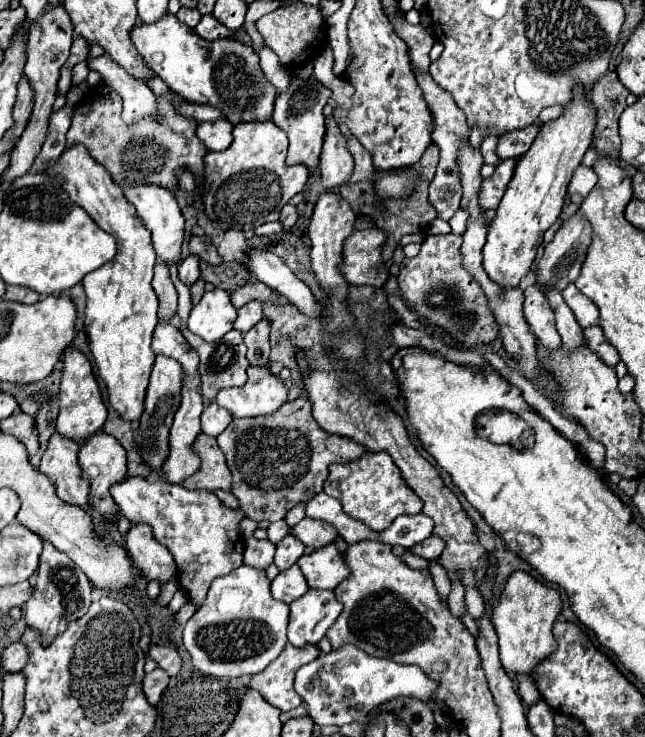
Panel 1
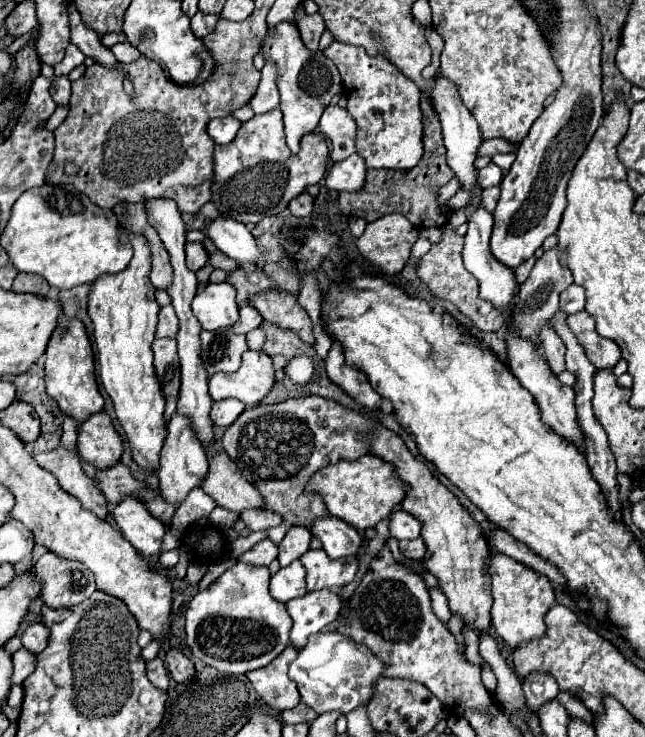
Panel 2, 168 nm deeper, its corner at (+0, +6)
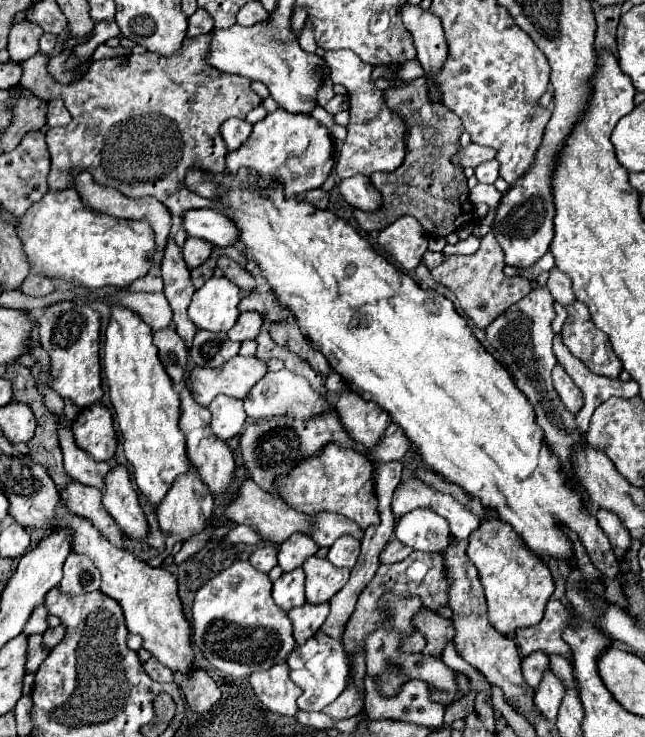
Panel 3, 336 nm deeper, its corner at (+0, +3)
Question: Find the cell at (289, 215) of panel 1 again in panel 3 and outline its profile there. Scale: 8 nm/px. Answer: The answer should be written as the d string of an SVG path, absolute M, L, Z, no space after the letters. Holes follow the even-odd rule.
M310 189L310 191L304 193L304 197L306 197L310 203L318 205L320 209L326 209L326 207L328 207L328 201L330 201L330 193L324 191L324 189Z

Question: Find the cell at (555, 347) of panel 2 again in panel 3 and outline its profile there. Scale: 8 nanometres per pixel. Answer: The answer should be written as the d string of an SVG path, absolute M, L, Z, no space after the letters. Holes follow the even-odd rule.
M556 365L552 371L552 379L554 379L554 389L558 391L560 399L564 401L566 409L570 413L578 413L582 409L582 391L574 385L574 381L562 371L562 365Z

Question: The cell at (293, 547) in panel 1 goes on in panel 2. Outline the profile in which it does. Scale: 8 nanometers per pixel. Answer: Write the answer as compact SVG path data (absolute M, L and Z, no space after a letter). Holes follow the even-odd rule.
M292 526L286 536L282 538L282 542L278 544L280 552L278 552L278 560L280 560L280 566L288 566L290 562L298 560L310 546L310 540L312 540L312 534L308 528L304 526Z

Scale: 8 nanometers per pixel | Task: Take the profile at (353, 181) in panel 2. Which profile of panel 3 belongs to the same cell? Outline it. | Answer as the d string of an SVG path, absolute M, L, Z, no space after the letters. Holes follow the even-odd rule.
M354 175L340 183L342 197L360 211L378 211L382 207L382 195L374 189L370 177Z

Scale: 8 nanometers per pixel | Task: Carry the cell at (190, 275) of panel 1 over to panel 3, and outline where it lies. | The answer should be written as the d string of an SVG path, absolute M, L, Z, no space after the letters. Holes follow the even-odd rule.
M188 237L184 247L182 247L182 257L184 257L188 269L194 269L194 267L202 265L210 255L212 255L212 243L208 243L204 239Z

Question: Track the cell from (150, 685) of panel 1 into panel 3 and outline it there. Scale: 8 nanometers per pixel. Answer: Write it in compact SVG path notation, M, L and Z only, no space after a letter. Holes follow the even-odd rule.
M150 657L146 663L142 663L144 665L144 671L150 675L150 679L154 679L154 681L158 681L158 683L170 683L170 681L174 681L174 673L168 669L168 667L164 667L158 659L154 659L154 657Z

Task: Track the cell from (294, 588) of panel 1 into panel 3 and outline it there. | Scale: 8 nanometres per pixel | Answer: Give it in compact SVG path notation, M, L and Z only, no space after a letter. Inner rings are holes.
M294 569L290 573L282 573L282 577L274 583L272 597L278 607L290 611L306 603L304 599L304 571Z

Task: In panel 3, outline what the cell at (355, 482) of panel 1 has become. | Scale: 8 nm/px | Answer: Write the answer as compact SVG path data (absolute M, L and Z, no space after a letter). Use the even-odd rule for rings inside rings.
M328 443L320 455L302 459L288 475L274 479L278 495L300 513L340 513L356 521L362 529L378 523L378 501L374 499L374 485L370 483L372 461L360 451Z

